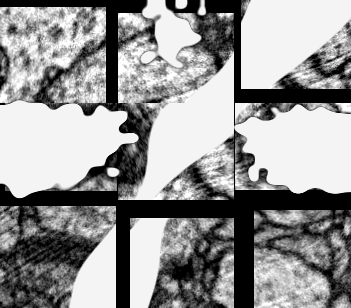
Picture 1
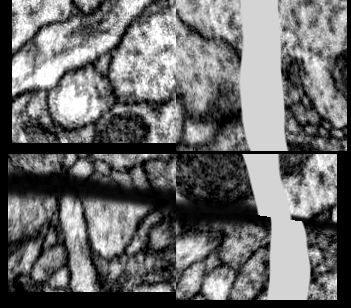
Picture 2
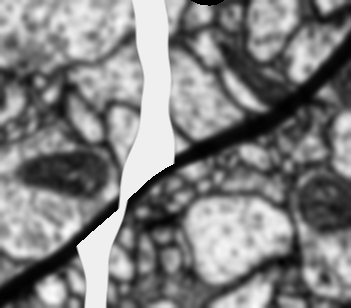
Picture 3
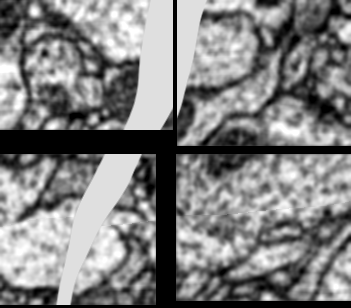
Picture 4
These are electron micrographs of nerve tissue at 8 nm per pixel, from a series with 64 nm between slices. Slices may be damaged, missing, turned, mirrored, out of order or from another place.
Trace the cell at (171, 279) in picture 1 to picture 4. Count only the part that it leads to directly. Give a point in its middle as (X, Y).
(194, 282)

